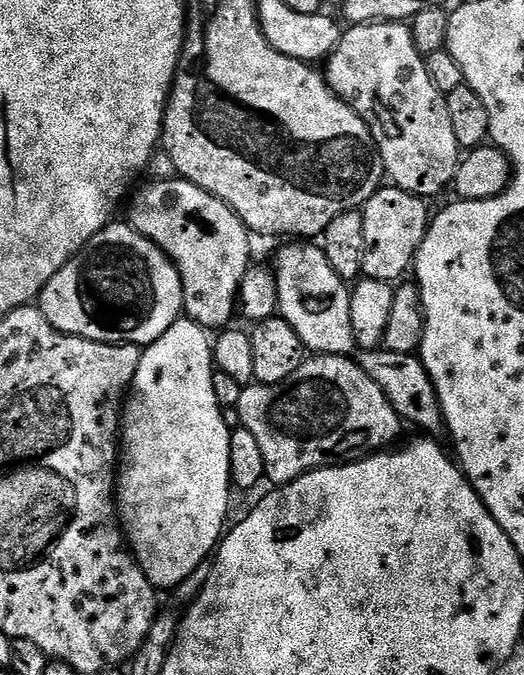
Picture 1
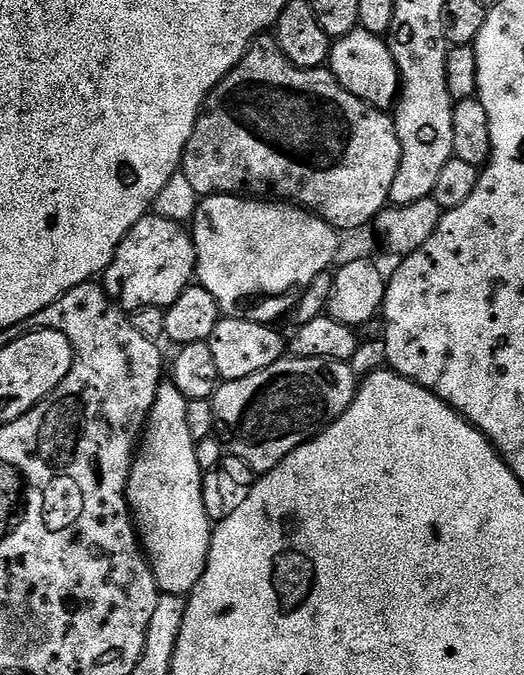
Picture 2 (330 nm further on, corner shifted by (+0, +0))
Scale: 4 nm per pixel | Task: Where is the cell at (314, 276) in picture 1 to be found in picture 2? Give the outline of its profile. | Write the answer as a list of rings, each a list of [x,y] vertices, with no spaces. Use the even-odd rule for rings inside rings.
[[[212,195],[203,197],[195,212],[195,218],[192,221],[193,240],[196,250],[196,278],[199,285],[213,294],[215,301],[220,306],[221,313],[227,316],[246,318],[248,321],[258,321],[260,323],[277,323],[282,316],[287,317],[300,298],[305,288],[308,288],[310,282],[318,274],[327,271],[333,264],[336,254],[338,232],[329,226],[323,219],[315,213],[309,212],[297,205],[291,205],[287,202],[273,200],[263,200],[260,198],[234,196],[234,195]]]

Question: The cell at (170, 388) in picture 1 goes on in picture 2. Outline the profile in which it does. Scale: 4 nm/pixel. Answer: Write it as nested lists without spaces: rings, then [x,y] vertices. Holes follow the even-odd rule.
[[[171,382],[161,383],[128,475],[128,506],[132,509],[132,519],[144,555],[152,566],[157,589],[170,596],[182,597],[187,597],[194,586],[198,586],[198,578],[202,578],[206,570],[208,547],[212,545],[214,531],[214,524],[209,520],[206,506],[203,505],[204,476],[202,469],[200,470],[200,460],[196,457],[198,442],[190,438],[186,423],[187,405],[188,399],[182,394],[182,390],[178,390],[178,386]]]

